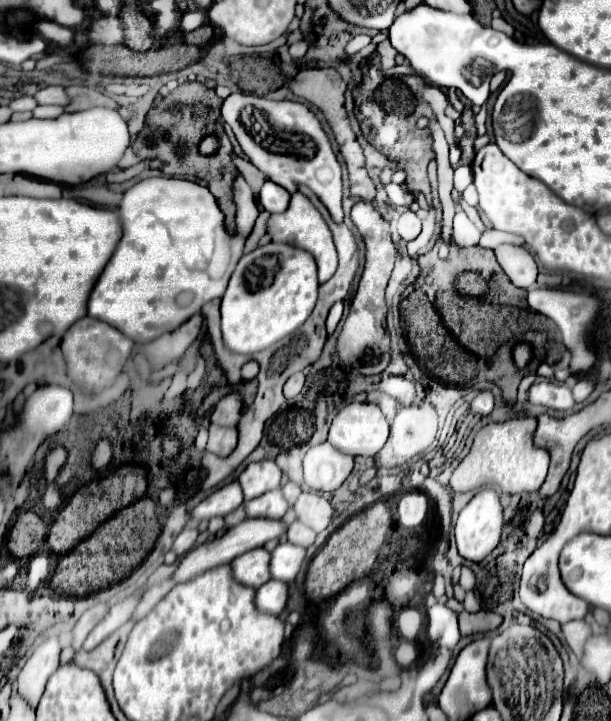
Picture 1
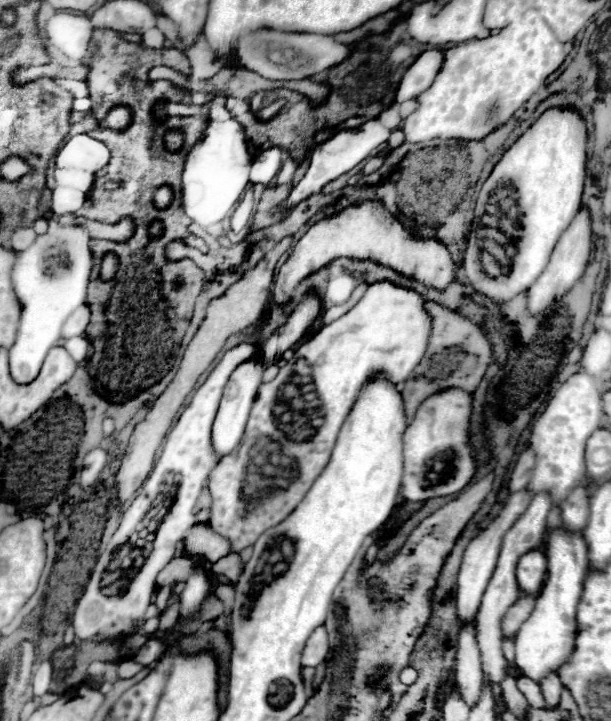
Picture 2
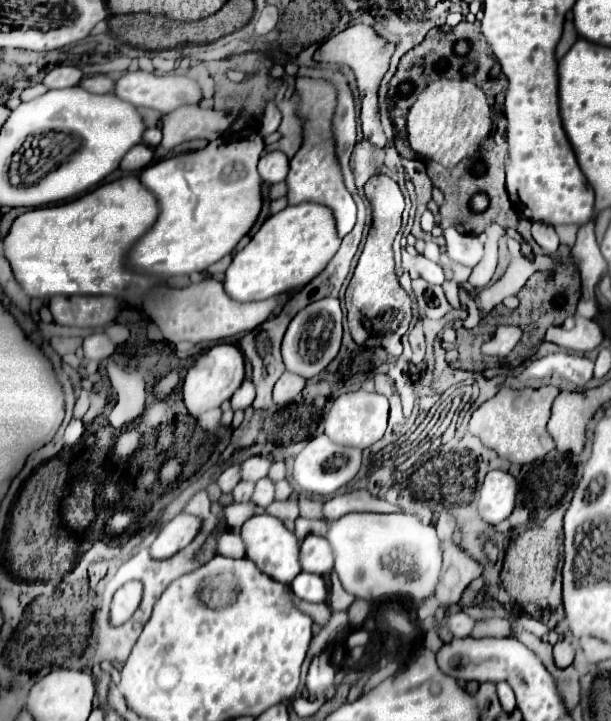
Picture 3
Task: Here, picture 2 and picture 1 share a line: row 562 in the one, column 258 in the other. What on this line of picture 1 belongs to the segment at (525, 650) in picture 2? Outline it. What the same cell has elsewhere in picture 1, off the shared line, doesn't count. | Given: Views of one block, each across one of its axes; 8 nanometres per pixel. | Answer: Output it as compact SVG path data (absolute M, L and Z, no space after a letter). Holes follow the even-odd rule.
M254 548L232 560L232 572L234 578L244 586L260 588L272 578L268 564L270 564L270 552L264 548Z

